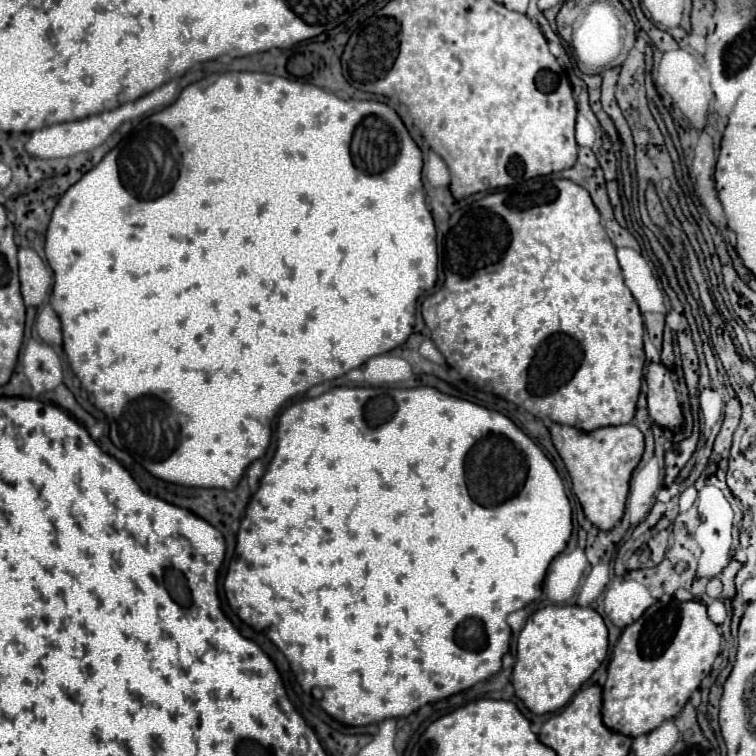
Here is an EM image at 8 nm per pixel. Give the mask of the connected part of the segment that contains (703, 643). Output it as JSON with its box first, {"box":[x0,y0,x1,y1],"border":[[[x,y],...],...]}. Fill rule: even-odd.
{"box":[602,602,720,738],"border":[[[656,602],[652,604],[634,624],[630,624],[618,644],[614,646],[610,664],[608,664],[608,680],[602,688],[602,720],[608,730],[620,732],[624,736],[636,738],[662,722],[672,720],[684,704],[690,700],[690,694],[698,688],[702,678],[706,678],[712,670],[712,662],[720,652],[720,634],[718,626],[710,622],[706,614],[706,606],[702,602]]]}

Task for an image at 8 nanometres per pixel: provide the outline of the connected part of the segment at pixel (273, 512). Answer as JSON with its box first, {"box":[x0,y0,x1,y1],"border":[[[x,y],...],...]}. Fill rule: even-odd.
{"box":[224,386,572,726],"border":[[[340,386],[318,398],[306,398],[290,404],[280,414],[278,422],[280,436],[276,426],[274,458],[270,460],[260,486],[240,522],[236,556],[230,562],[224,580],[226,600],[234,614],[252,630],[262,632],[278,646],[278,650],[288,658],[296,680],[306,692],[314,686],[322,688],[324,698],[320,700],[320,706],[332,718],[348,726],[366,726],[384,718],[400,718],[412,714],[424,704],[444,700],[498,672],[502,666],[502,656],[508,652],[510,644],[510,626],[506,624],[508,614],[524,608],[542,594],[546,568],[552,558],[566,548],[572,534],[570,502],[556,468],[544,456],[544,452],[504,414],[472,404],[468,400],[442,394],[430,386],[406,390]],[[498,456],[498,472],[486,472],[486,476],[478,480],[478,470],[490,468],[480,464],[494,464]]]}

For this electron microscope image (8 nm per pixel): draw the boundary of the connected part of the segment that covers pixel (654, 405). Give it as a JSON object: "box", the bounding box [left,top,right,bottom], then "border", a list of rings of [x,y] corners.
{"box":[646,362,684,430],"border":[[[650,362],[646,372],[646,384],[648,384],[648,414],[654,418],[654,422],[658,426],[672,430],[680,426],[684,418],[670,378],[670,370],[662,362],[660,364]]]}

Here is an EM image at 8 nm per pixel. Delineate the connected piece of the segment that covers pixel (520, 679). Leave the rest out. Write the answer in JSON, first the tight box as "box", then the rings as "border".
{"box":[512,604,608,714],"border":[[[550,604],[536,610],[518,636],[512,684],[516,696],[534,714],[556,712],[594,674],[608,652],[608,630],[602,616],[576,604]]]}

